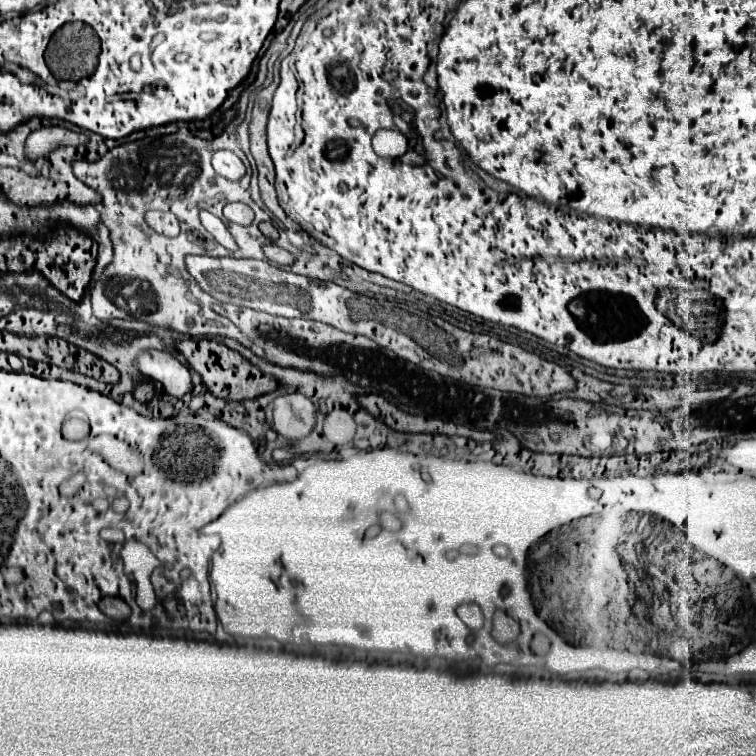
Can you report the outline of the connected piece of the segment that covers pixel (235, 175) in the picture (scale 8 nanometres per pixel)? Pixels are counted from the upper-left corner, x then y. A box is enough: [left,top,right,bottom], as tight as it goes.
[213,150,245,180]

